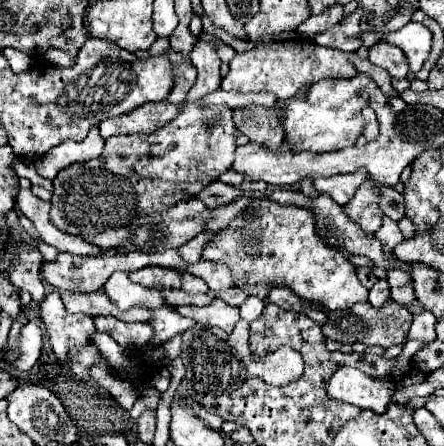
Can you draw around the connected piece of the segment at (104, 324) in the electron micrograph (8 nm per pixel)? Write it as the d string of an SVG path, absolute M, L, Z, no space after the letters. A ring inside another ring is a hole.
M97 316L97 332L109 334L121 348L139 348L153 338L153 328L149 324L127 324L117 318Z

